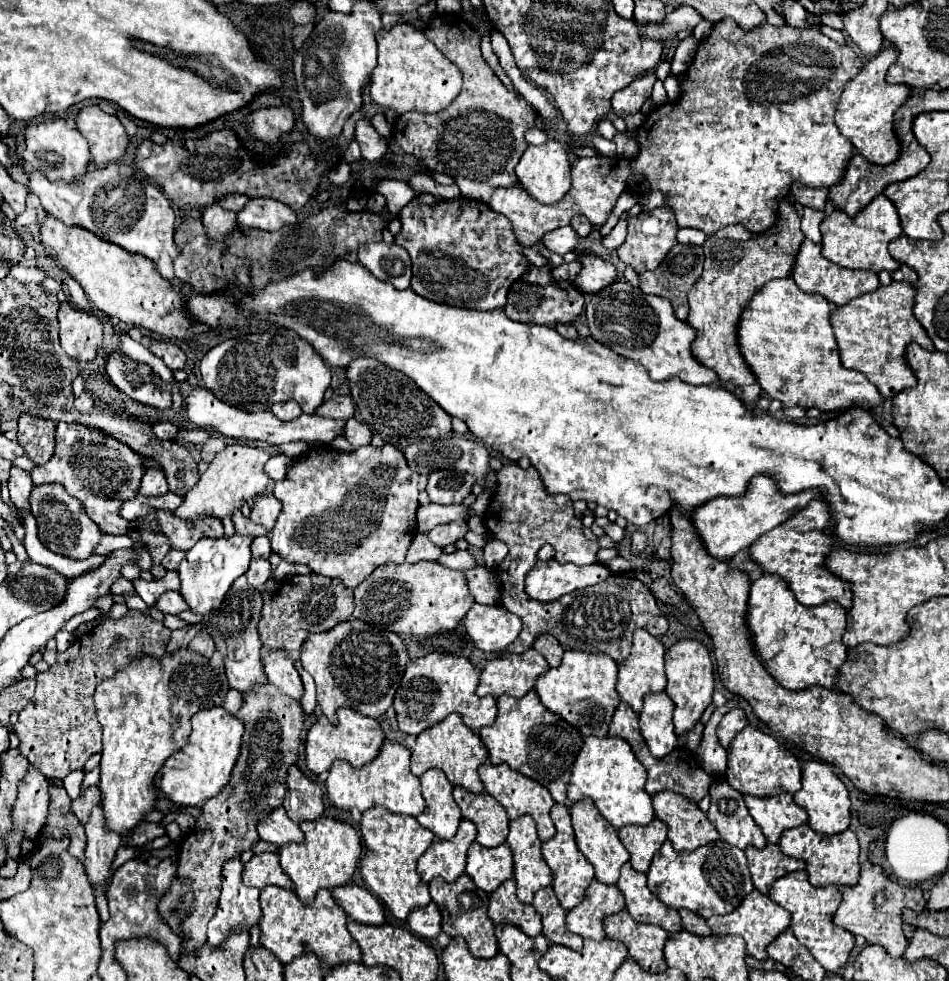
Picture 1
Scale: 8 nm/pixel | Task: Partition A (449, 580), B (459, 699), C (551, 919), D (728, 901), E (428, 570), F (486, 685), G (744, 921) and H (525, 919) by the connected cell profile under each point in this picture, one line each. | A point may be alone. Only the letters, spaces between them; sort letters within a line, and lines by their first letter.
A E
B
C
D
F
G
H

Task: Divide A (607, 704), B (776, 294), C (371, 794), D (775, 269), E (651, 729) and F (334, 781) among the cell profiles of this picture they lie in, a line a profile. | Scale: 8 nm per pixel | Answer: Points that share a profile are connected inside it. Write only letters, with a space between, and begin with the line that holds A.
A
B
C F
D
E

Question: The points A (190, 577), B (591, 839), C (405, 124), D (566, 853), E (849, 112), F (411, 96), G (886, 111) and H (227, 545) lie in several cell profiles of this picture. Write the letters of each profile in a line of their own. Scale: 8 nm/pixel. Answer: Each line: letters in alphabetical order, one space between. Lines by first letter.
A H
B
C
D
E G
F

